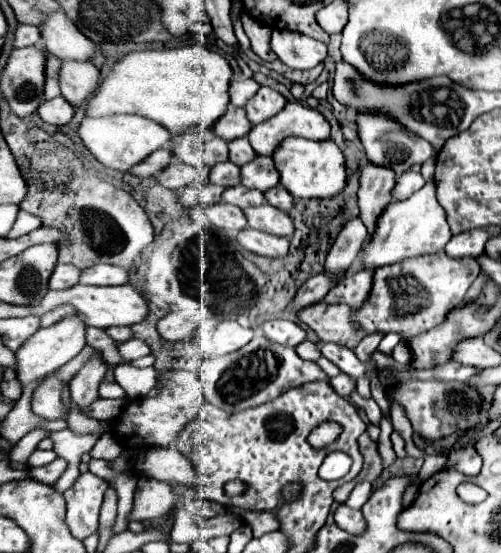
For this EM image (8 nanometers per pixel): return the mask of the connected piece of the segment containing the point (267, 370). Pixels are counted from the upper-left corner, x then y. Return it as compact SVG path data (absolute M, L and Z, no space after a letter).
M255 336L249 344L231 354L203 360L199 378L205 390L205 398L213 406L223 408L227 414L265 404L295 386L315 380L329 380L329 376L319 368L319 364L303 360L295 352L295 348L283 348L283 344L265 340L265 336Z

